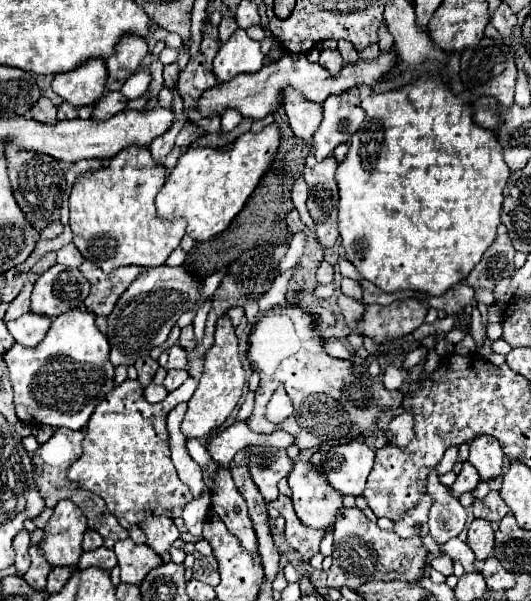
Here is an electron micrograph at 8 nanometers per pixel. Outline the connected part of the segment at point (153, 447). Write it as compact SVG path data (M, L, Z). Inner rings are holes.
M193 378L169 392L159 404L149 404L143 398L143 386L139 380L125 380L113 388L103 402L95 408L95 414L85 426L83 456L71 466L69 478L83 490L99 494L107 510L117 518L125 518L129 524L143 522L149 514L165 514L179 518L183 506L193 500L191 490L179 480L171 462L167 414L181 402L189 400L197 388Z

